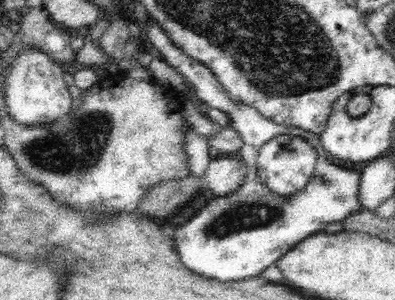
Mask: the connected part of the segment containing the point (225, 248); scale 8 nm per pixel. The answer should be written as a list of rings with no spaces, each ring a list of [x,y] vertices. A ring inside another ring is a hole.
[[[148,16],[142,26],[147,44],[156,47],[164,61],[176,68],[190,82],[196,97],[202,103],[226,112],[230,127],[243,139],[242,147],[236,155],[246,162],[247,176],[244,183],[227,196],[215,196],[212,201],[207,201],[203,208],[198,209],[194,216],[172,233],[174,246],[185,267],[193,273],[222,283],[260,276],[265,268],[276,264],[282,256],[294,250],[302,239],[322,232],[328,223],[338,223],[348,215],[363,210],[358,198],[360,171],[330,163],[328,153],[315,133],[274,123],[262,117],[255,107],[231,101],[212,70],[185,55],[178,46],[174,46],[166,30],[160,27],[154,18]],[[278,135],[300,136],[317,151],[312,177],[300,191],[289,196],[279,196],[271,192],[257,174],[256,159],[260,147]]]

